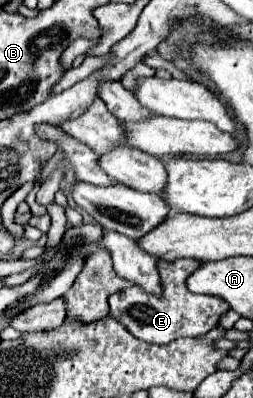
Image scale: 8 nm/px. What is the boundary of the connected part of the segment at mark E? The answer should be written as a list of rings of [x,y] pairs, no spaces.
[[[158,260],[160,264],[160,276],[164,280],[164,296],[156,298],[156,296],[146,296],[146,292],[140,292],[140,288],[126,288],[124,292],[118,292],[118,294],[112,294],[108,304],[110,304],[110,316],[116,318],[120,324],[124,324],[136,338],[148,342],[148,344],[170,344],[178,338],[184,338],[184,336],[204,336],[208,334],[212,328],[218,326],[218,320],[230,310],[228,304],[224,304],[224,300],[216,298],[216,296],[204,296],[204,294],[192,294],[186,290],[186,276],[190,272],[196,270],[196,266],[200,264],[198,260],[174,260],[174,262],[164,262],[164,260]]]

